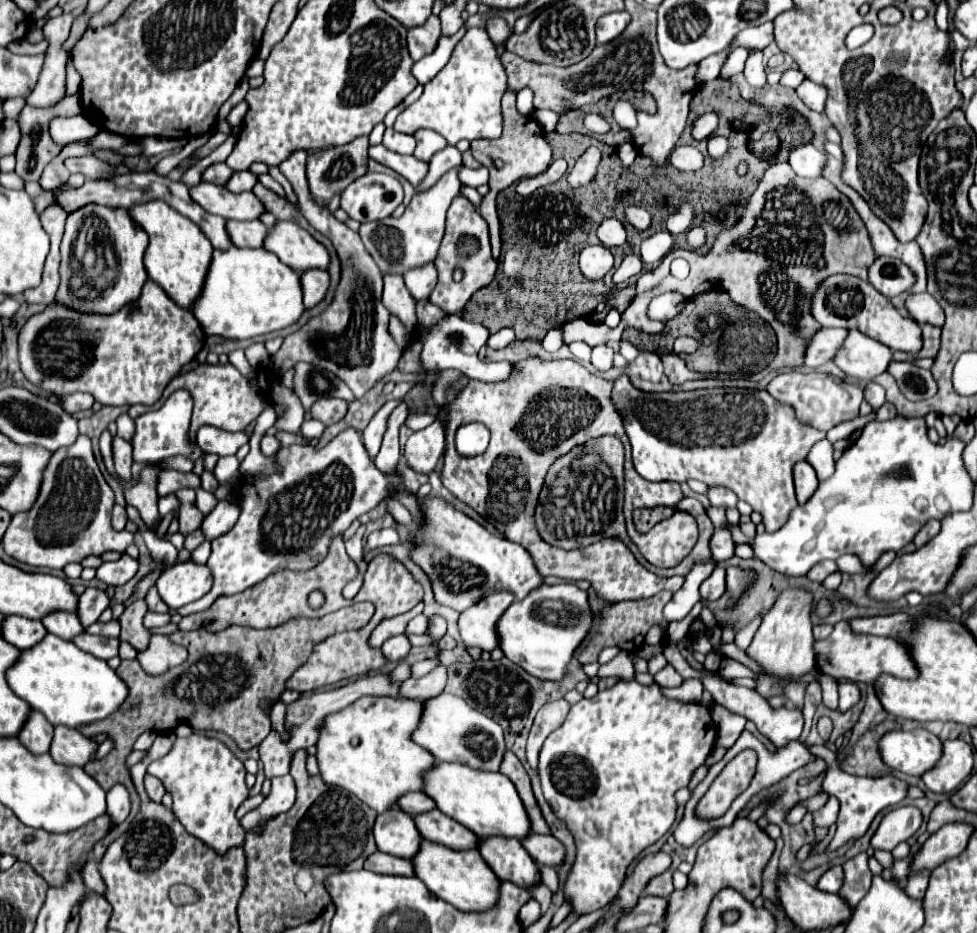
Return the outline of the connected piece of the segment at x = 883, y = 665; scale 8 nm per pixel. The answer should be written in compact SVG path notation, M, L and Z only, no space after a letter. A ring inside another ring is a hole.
M843 620L833 626L833 632L823 638L815 640L813 644L817 668L823 670L823 674L833 676L839 680L839 676L863 684L873 684L879 674L891 674L897 678L917 678L917 668L909 658L909 650L893 638L879 638L879 636L857 636L851 632L849 624Z

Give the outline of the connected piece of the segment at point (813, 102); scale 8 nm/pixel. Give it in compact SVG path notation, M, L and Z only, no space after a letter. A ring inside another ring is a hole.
M805 80L799 88L797 88L799 98L803 100L805 106L809 106L815 112L823 112L825 108L825 100L827 100L827 90L811 80Z

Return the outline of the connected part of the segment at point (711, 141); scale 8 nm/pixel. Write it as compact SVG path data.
M713 135L708 139L707 150L713 159L723 156L729 149L729 142L723 136Z

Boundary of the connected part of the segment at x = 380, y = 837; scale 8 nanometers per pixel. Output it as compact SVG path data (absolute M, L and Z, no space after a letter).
M397 806L375 818L373 836L381 852L399 858L413 858L421 842L421 834L417 832L413 818L401 812Z

